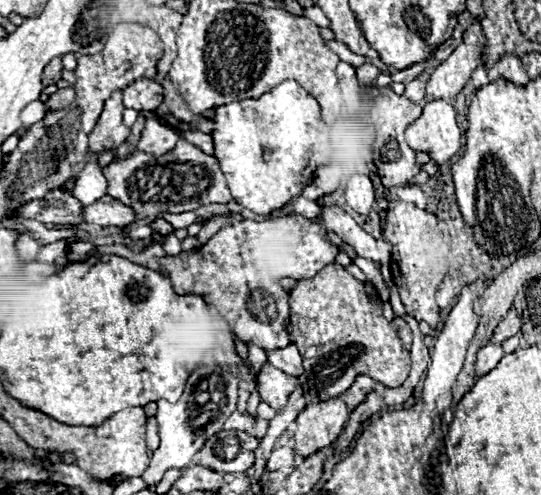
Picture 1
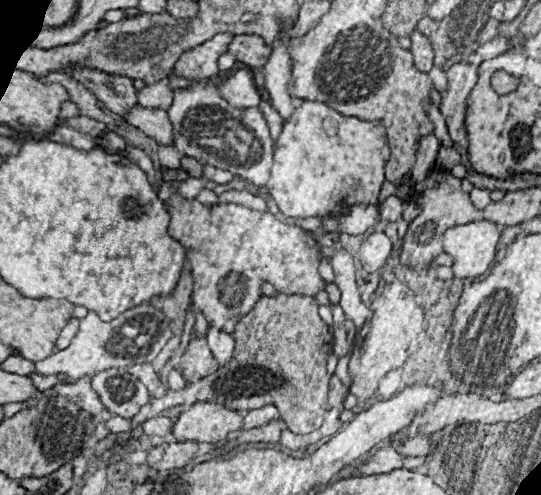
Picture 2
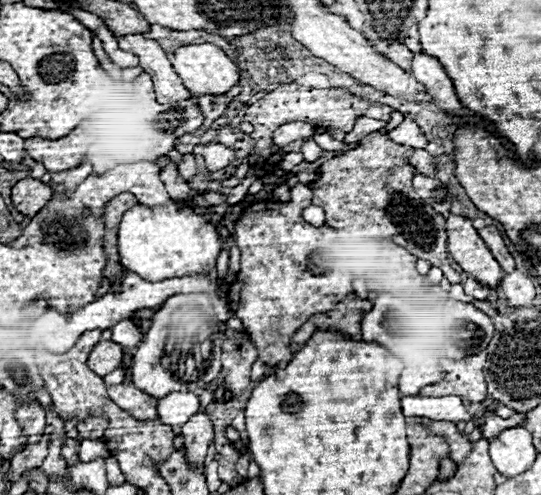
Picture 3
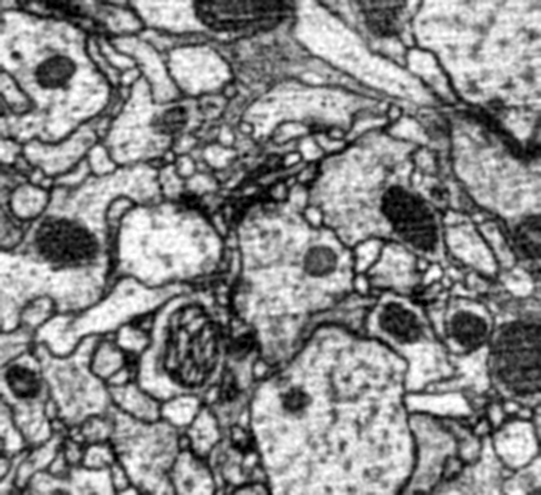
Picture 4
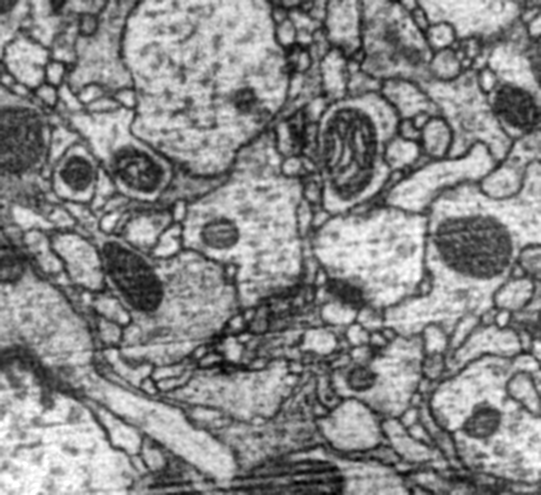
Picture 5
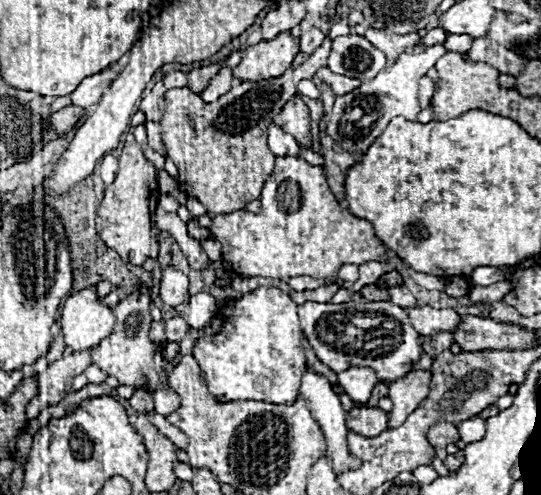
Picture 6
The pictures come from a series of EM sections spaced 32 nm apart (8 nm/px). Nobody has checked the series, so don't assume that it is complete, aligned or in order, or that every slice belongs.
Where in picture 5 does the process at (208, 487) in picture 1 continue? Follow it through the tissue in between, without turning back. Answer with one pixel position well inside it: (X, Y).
(62, 138)

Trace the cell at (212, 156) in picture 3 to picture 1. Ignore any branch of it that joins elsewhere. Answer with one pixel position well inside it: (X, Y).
(360, 195)

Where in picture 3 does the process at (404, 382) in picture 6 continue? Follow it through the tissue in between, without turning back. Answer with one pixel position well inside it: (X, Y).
(140, 404)

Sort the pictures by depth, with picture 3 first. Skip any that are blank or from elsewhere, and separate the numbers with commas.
3, 4, 5, 6, 2, 1

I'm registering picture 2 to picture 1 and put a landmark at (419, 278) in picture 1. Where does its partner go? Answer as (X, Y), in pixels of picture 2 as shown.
(376, 356)

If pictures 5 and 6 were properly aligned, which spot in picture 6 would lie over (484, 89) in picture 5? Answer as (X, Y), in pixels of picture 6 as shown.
(415, 471)

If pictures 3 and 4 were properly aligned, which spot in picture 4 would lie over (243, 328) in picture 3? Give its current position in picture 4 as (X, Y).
(244, 329)

